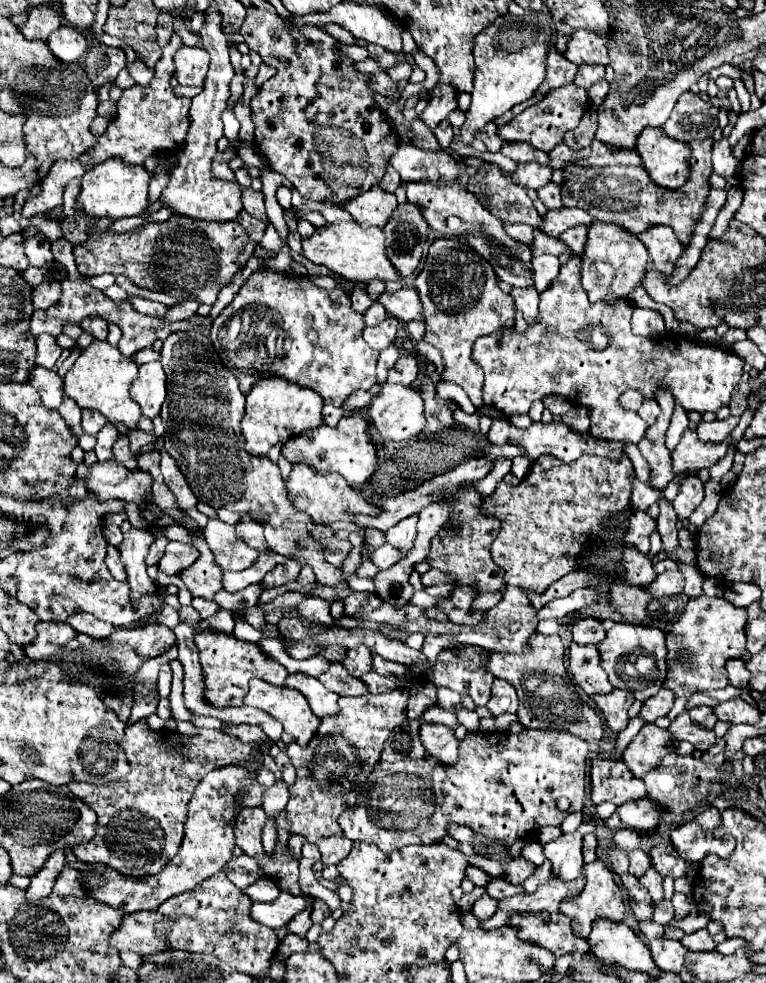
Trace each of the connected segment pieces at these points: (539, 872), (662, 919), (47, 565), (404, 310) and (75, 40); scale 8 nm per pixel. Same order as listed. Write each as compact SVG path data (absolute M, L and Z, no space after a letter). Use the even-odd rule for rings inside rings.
M545 860L540 868L536 868L536 872L522 884L526 892L534 892L540 884L546 884L548 878L551 877L552 864L549 860Z
M660 900L660 904L654 904L654 922L656 924L668 924L672 918L674 918L674 906L672 906L672 902L668 902L668 900Z
M88 496L82 502L72 502L68 504L68 512L74 514L74 520L70 520L60 536L48 536L46 546L40 550L30 550L20 558L18 570L16 570L16 580L18 580L18 600L28 604L40 620L66 620L66 616L74 614L74 612L90 612L94 614L98 620L110 622L114 626L128 626L134 620L142 618L142 616L150 616L154 612L160 610L160 600L156 596L152 596L152 600L140 600L140 604L132 604L132 598L128 596L128 584L126 582L118 582L112 578L104 558L106 558L106 538L102 534L102 518L108 512L122 512L124 510L124 502L122 500L96 500L94 496ZM52 602L60 602L62 608L66 610L66 616L60 618L60 614L52 612Z
M402 288L394 294L382 292L378 302L386 308L386 312L394 314L394 318L402 322L412 322L412 320L424 322L424 310L422 310L422 302L416 288L406 288L406 290Z
M60 26L56 32L52 32L52 36L48 38L48 46L52 54L66 64L82 60L88 52L86 36L72 26Z

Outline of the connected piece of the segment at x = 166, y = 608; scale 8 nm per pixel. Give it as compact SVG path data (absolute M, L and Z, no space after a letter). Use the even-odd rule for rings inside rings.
M167 604L163 605L163 609L156 617L156 621L160 624L166 625L170 629L173 629L175 625L180 623L179 616L176 615L175 609Z

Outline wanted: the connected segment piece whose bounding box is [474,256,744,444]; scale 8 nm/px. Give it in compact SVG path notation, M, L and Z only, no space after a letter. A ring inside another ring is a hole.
M572 256L564 266L560 266L560 274L552 280L552 284L540 294L540 316L536 318L536 326L530 326L526 334L518 334L516 330L500 334L494 332L492 336L476 340L474 360L484 370L484 402L506 414L528 414L532 402L558 394L573 403L577 400L578 406L589 409L592 436L634 444L644 434L644 422L636 412L618 408L619 397L626 390L638 390L648 398L656 398L654 392L660 384L666 384L674 400L678 400L686 412L718 412L730 402L732 390L742 378L744 366L744 360L736 352L722 352L722 348L716 346L698 346L698 342L682 334L666 336L656 342L632 336L630 321L633 310L634 306L626 300L620 300L620 304L590 304L580 284L580 256Z

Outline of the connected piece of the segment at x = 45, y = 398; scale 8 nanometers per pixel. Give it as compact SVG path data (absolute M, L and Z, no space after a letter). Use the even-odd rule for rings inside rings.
M36 366L30 370L28 384L32 384L38 390L42 402L48 408L60 406L60 402L62 402L62 380L56 374L56 370L46 370L42 366Z

